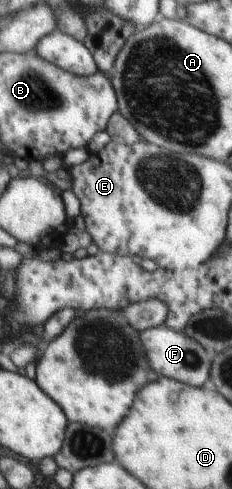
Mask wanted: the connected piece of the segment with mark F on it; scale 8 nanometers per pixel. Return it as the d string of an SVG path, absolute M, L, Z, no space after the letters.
M163 324L139 331L138 336L147 364L153 372L192 387L207 385L210 356L200 348L199 343L183 332L173 332Z

